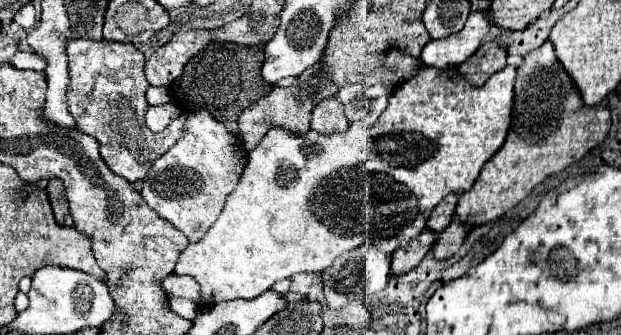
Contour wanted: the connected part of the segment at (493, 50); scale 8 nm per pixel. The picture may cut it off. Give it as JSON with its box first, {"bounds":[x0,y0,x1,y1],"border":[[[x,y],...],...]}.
{"bounds":[457,43,507,87],"border":[[[483,43],[477,55],[471,55],[469,61],[461,63],[457,69],[459,73],[475,87],[483,85],[493,73],[501,71],[507,65],[507,49],[499,43]]]}

